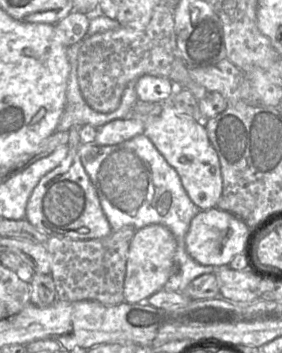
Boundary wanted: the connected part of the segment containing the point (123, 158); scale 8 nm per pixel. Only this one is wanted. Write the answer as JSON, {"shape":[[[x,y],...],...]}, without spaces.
{"shape":[[[137,135],[116,145],[80,144],[78,154],[91,183],[96,189],[102,210],[113,231],[118,231],[125,226],[131,226],[138,230],[147,225],[160,224],[172,232],[176,240],[176,251],[173,269],[163,287],[164,290],[182,292],[198,276],[212,274],[218,270],[219,266],[199,264],[186,251],[185,237],[191,220],[199,213],[200,209],[189,198],[176,170],[167,163],[146,135]]]}

